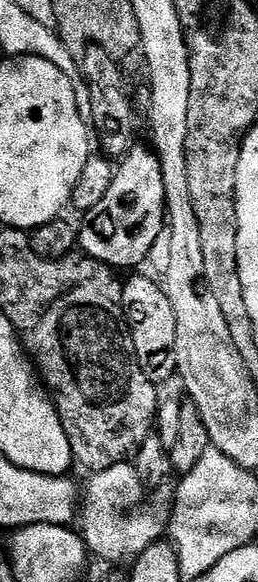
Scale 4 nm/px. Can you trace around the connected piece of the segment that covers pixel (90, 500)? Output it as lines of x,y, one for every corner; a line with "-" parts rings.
133,463
117,464
111,468
105,468
102,472
95,472
89,477
90,485
84,488
84,503
80,508
80,535
86,542
87,549
94,552
102,560
126,560
138,557
148,546
161,541
164,536
164,516
153,512
146,505
146,493
148,488
142,483

